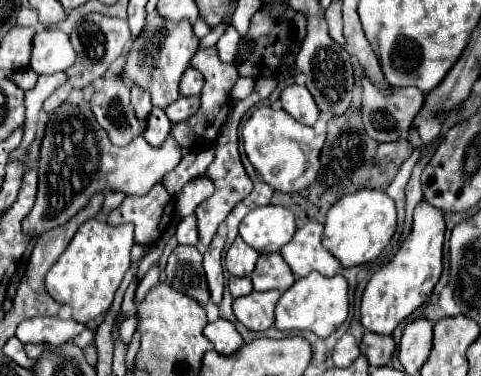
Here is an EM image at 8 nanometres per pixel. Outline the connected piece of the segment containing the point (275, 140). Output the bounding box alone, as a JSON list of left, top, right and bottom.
[242,105,331,193]

